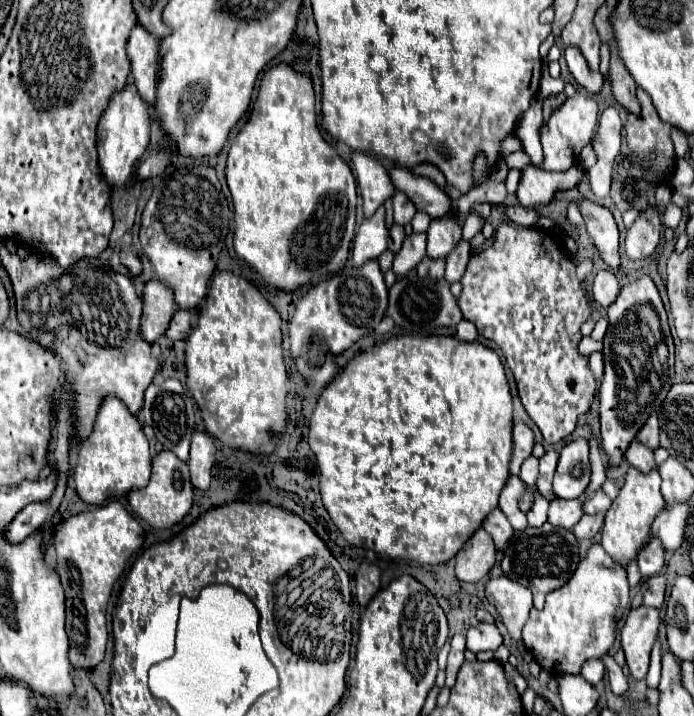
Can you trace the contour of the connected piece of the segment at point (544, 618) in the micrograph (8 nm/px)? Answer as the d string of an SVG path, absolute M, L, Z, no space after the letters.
M594 543L588 549L586 557L580 561L580 565L574 571L574 575L570 577L570 581L546 597L544 609L542 611L532 609L530 619L522 631L522 641L524 641L526 649L536 657L536 661L540 661L540 667L544 667L546 671L578 675L584 661L602 657L612 647L616 623L618 623L618 619L622 619L622 615L628 607L628 601L630 601L630 585L626 569L618 567L618 563L602 549L600 543Z

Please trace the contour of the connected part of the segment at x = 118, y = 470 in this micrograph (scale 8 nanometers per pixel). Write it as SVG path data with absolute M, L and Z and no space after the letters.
M104 397L98 409L94 431L80 445L78 465L74 469L76 491L82 501L100 505L110 497L126 495L132 487L144 487L150 479L148 439L136 415L132 415L118 397Z

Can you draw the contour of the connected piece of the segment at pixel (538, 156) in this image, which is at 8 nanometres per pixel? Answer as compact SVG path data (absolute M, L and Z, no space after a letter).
M538 93L530 103L530 109L520 117L516 125L518 137L522 137L524 151L530 155L532 165L542 165L542 145L538 139L538 129L542 127L542 95Z

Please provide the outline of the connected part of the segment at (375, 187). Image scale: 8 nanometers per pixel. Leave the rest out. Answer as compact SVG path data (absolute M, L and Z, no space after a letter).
M354 151L352 163L356 169L358 189L360 189L362 199L364 199L364 215L370 217L388 197L392 197L394 185L388 177L386 167L374 155Z

